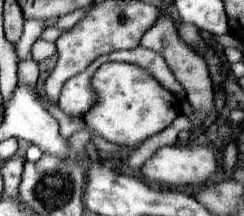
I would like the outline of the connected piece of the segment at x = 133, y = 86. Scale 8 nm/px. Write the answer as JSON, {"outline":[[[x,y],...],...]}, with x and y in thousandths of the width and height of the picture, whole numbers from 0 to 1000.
{"outline":[[[434,287],[393,324],[369,398],[393,435],[393,472],[344,528],[344,593],[279,639],[287,694],[320,704],[320,722],[361,722],[352,676],[377,667],[377,620],[410,620],[467,667],[541,676],[648,620],[705,565],[705,426],[664,407],[598,324],[549,296]]]}

